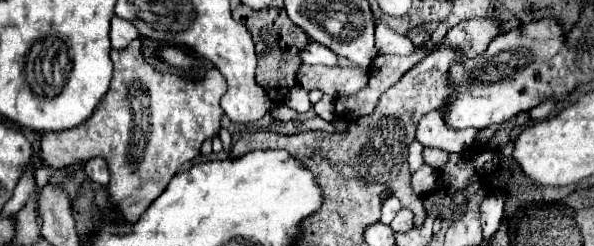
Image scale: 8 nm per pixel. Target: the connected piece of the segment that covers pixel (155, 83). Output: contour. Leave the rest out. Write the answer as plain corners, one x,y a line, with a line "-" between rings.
133,39
127,49
111,51
115,69
107,95
79,127
43,133
43,165
35,173
35,183
41,189
51,169
103,157
111,171
111,199
129,223
135,223
135,219
139,219
139,215
167,189
171,177
183,163
199,155
201,143
219,133
223,117
219,99
227,91
227,83
219,69
213,67
203,77
159,73
147,63
141,47
141,39

